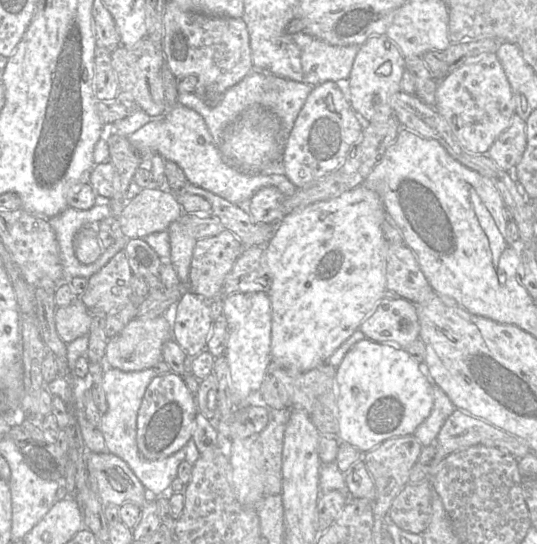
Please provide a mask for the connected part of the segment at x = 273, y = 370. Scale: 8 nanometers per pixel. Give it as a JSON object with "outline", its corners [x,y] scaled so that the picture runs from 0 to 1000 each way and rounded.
{"outline":[[[505,664],[497,675],[482,721],[495,750],[514,754],[557,752],[572,759],[598,801],[629,805],[629,713],[626,676],[611,665],[568,684],[536,678]]]}

